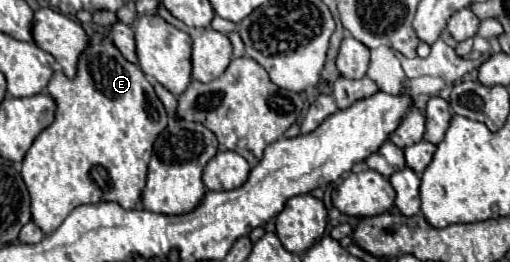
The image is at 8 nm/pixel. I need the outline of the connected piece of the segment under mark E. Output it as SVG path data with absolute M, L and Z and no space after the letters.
M93 33L89 37L87 49L79 55L77 75L69 79L61 69L57 69L47 85L47 93L55 99L57 105L55 119L33 141L23 159L21 171L21 177L31 195L33 221L45 231L45 235L49 235L75 207L85 203L115 201L123 209L133 209L141 201L141 187L145 187L147 163L153 151L153 143L157 135L167 127L167 111L139 65L129 63L103 33Z

